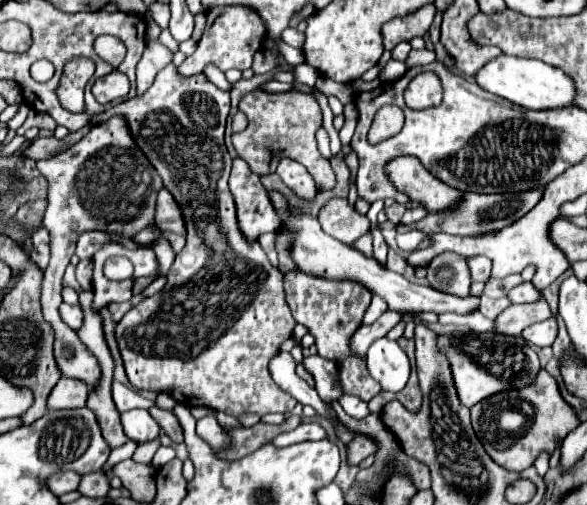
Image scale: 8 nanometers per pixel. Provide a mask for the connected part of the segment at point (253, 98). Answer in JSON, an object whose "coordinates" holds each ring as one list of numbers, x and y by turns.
{"coordinates":[[255,89,241,97,239,111,247,115,247,129,241,133,233,133,233,147,237,155,247,161,249,169,255,175,271,175,275,173,275,165,283,157,291,157,307,167,319,191,331,191,335,187,335,173,317,149,315,133,323,123,321,107,311,93,287,91,287,93,267,93]]}

